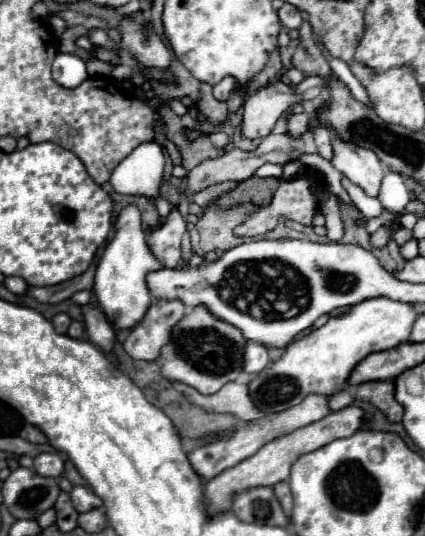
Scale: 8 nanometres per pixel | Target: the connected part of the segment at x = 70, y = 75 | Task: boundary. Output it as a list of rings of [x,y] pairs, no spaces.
[[[57,53],[55,61],[53,61],[53,79],[61,85],[61,87],[77,87],[79,83],[83,83],[87,79],[87,69],[85,69],[85,61],[73,53]]]

